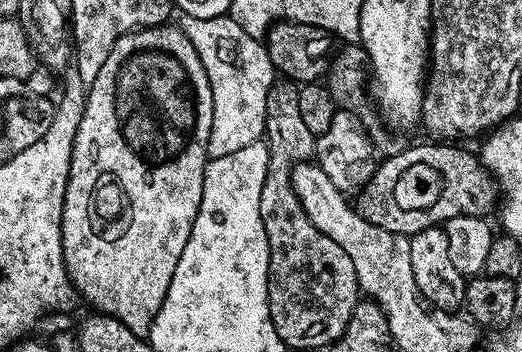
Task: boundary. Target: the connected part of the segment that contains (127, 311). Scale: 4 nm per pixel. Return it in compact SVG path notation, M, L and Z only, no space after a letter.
M163 24L134 30L131 34L120 36L112 52L108 52L108 60L104 60L100 76L96 76L96 80L86 91L86 107L72 148L70 175L62 209L62 251L70 283L78 291L81 301L91 302L95 311L120 320L137 334L149 335L154 317L164 304L164 296L168 296L168 286L172 284L172 272L176 272L176 264L180 264L180 252L184 252L184 244L188 244L188 236L192 232L192 224L196 220L196 212L200 208L204 192L204 172L208 161L206 153L208 136L211 132L212 88L208 84L208 72L204 72L204 64L200 64L200 56L196 56L192 40L184 36L181 28L174 24Z

